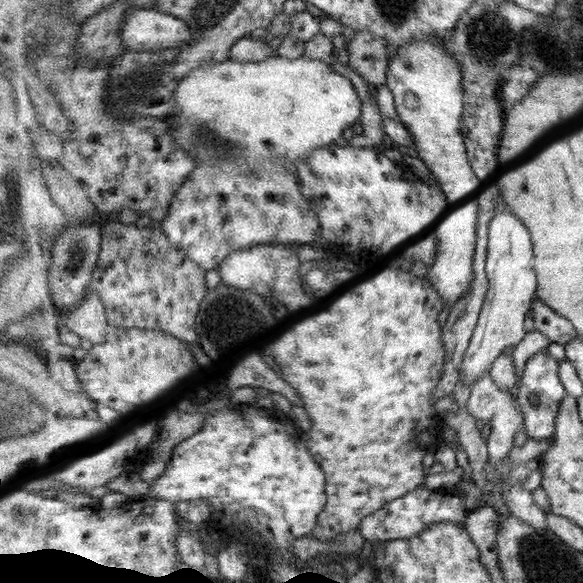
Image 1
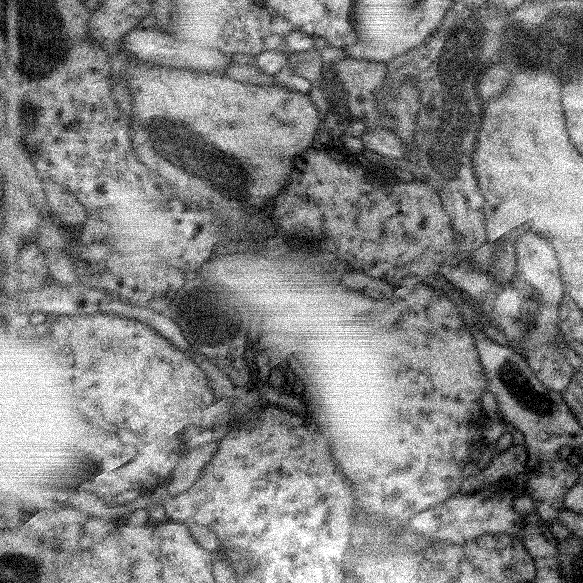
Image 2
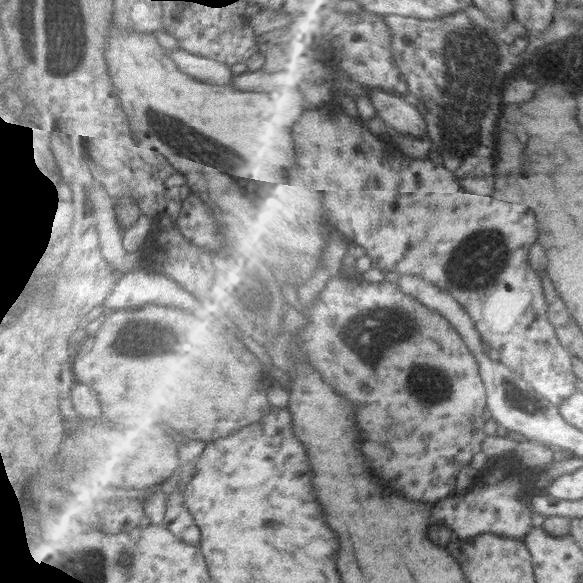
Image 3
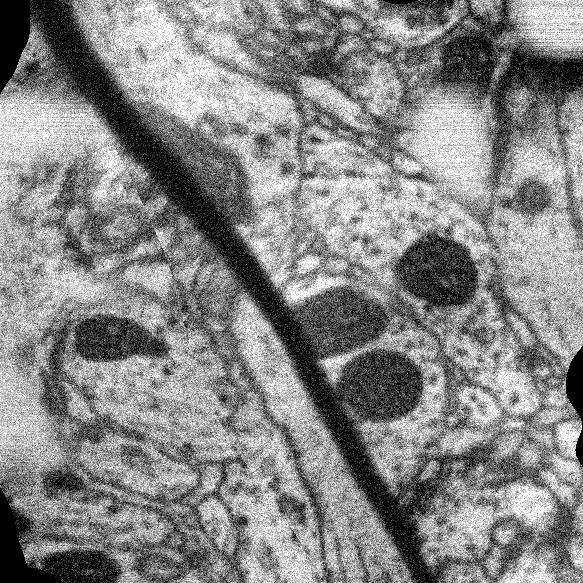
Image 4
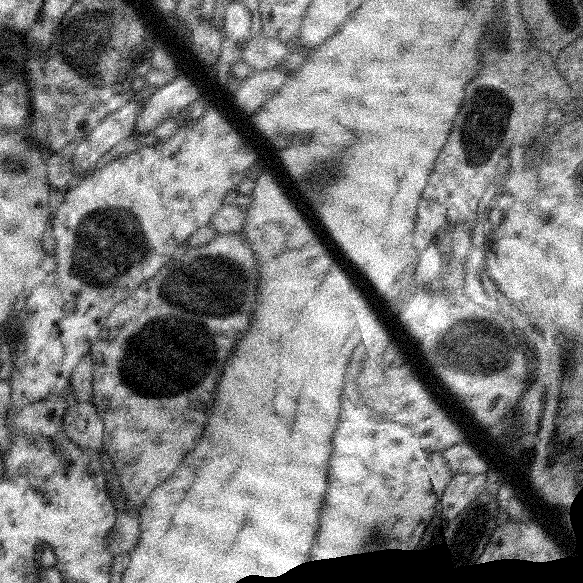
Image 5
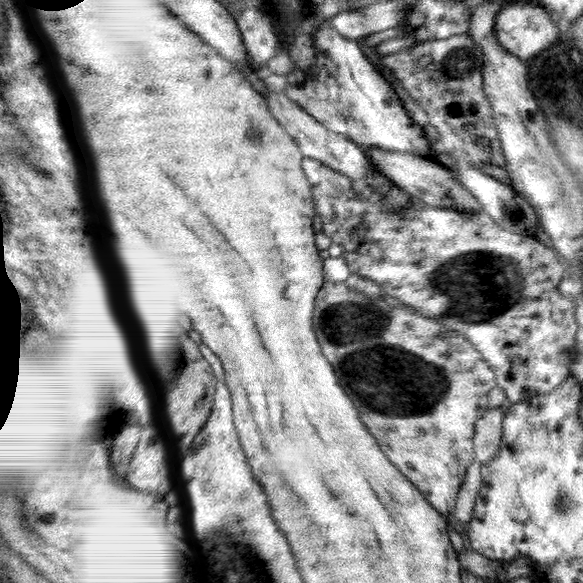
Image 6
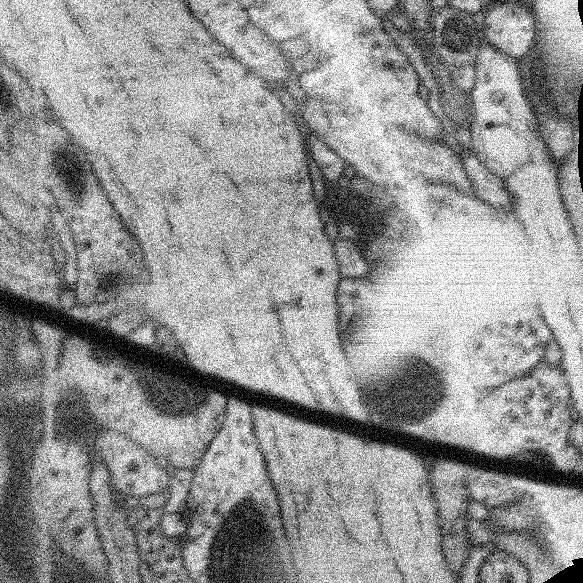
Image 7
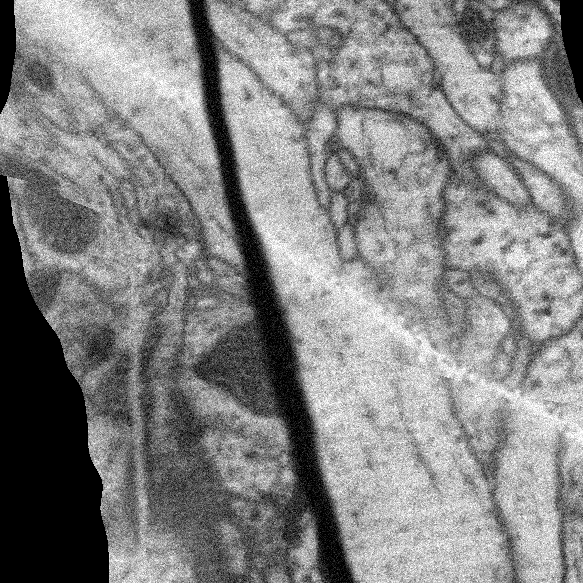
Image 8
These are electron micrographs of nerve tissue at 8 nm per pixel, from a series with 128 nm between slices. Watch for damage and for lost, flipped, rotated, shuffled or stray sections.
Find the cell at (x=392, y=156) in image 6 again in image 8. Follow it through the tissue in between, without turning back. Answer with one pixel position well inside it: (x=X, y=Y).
(x=495, y=171)

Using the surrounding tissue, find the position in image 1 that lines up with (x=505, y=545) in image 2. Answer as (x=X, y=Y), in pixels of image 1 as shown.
(x=466, y=544)

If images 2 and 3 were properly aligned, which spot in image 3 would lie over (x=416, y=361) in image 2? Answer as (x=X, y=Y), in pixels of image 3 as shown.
(x=419, y=375)

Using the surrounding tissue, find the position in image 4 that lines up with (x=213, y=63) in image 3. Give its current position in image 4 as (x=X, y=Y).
(x=211, y=28)

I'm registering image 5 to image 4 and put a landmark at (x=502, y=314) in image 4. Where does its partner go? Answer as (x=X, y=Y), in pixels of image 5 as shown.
(x=48, y=288)

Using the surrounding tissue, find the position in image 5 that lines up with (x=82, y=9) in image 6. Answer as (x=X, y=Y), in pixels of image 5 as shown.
(x=422, y=0)

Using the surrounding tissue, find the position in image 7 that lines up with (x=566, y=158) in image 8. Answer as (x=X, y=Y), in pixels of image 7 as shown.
(x=539, y=177)

